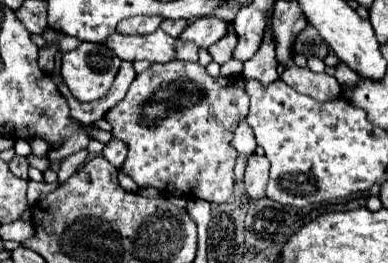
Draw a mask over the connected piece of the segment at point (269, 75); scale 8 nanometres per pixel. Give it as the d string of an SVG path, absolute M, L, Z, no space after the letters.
M270 23L268 29L264 31L264 45L260 45L258 53L244 63L242 77L256 77L258 81L276 81L276 55L274 55L274 45L272 45L272 33L270 33Z

